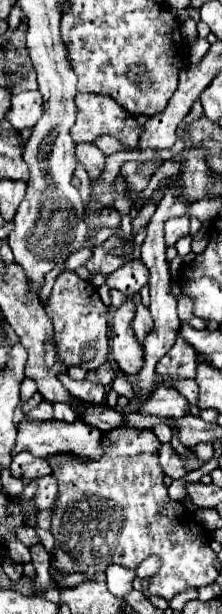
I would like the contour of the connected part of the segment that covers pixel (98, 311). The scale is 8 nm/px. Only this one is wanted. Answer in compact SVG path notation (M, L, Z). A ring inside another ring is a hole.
M62 272L52 288L52 298L46 304L46 314L54 324L54 340L58 360L66 366L82 366L96 370L108 360L108 306L102 304L98 288L76 276L76 272Z

